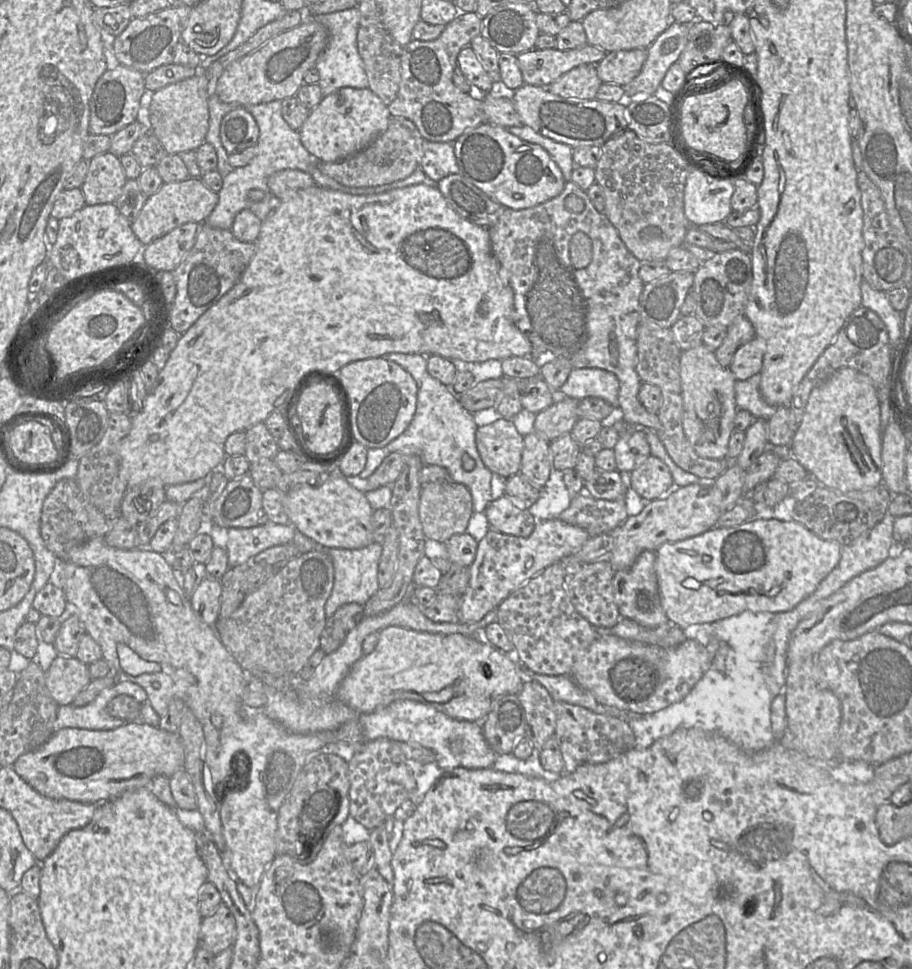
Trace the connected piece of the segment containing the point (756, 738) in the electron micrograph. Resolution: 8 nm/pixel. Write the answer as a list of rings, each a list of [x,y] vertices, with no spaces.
[[[744,611],[725,619],[697,625],[683,630],[686,638],[707,645],[712,639],[729,645],[724,671],[709,669],[680,702],[652,714],[630,714],[627,723],[635,736],[635,748],[649,748],[657,740],[678,729],[692,727],[715,732],[748,753],[759,752],[775,740],[771,729],[771,704],[776,696],[769,691],[763,664],[768,642],[773,633],[775,614]]]

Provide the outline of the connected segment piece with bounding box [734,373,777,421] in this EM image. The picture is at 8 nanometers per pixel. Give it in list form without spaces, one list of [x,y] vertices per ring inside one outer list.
[[[760,373],[747,380],[736,380],[735,399],[738,410],[747,410],[756,419],[769,420],[777,411],[777,407],[767,404],[760,393]]]

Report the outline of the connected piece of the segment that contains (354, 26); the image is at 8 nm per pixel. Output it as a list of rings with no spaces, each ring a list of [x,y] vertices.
[[[354,7],[306,18],[319,22],[327,28],[329,33],[327,46],[315,63],[315,68],[319,72],[320,77],[318,85],[320,86],[323,97],[344,87],[357,89],[369,88],[368,77],[357,47],[357,35],[360,21],[360,12],[358,8]]]

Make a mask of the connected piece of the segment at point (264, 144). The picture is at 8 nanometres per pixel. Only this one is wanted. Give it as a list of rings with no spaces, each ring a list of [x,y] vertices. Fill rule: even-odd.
[[[212,92],[208,97],[209,126],[205,141],[211,144],[217,154],[217,171],[223,177],[223,185],[218,192],[218,203],[207,217],[205,222],[220,229],[230,229],[235,216],[243,209],[249,208],[250,200],[248,192],[252,189],[259,189],[270,192],[268,188],[268,178],[281,170],[295,169],[310,171],[316,165],[316,160],[305,149],[300,140],[299,131],[293,130],[282,116],[282,101],[274,100],[268,103],[245,105],[256,120],[259,127],[259,137],[257,141],[257,154],[245,166],[232,168],[228,161],[228,153],[220,139],[220,124],[223,117],[231,110],[239,107],[239,104],[224,103]]]

